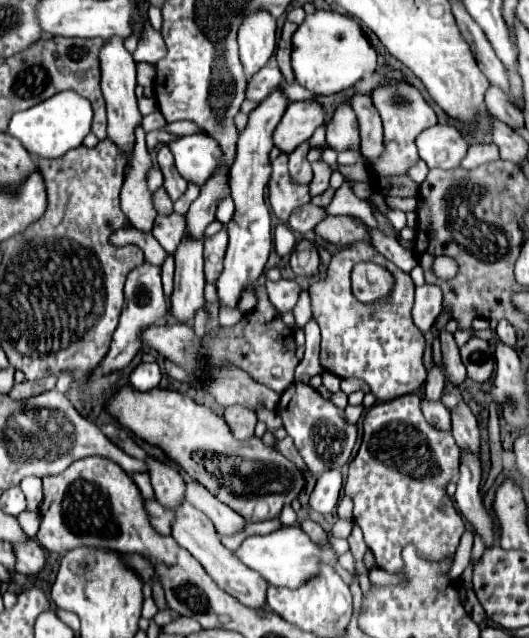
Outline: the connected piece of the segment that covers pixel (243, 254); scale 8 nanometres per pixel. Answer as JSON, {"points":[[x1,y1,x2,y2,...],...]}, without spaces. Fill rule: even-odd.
{"points":[[274,89,272,95,268,95,264,101,258,103,258,107,250,113,246,129,238,137,236,145,236,161,230,169,230,193,236,203,236,213,232,221,226,225,228,231,228,249,224,257,224,271,220,273,216,287,218,287,218,301,224,305,236,307,238,297,246,285,256,283,256,279,262,275,264,265,268,261,268,253,272,249,272,233,270,233,270,211,264,203,264,189,270,179,270,149,272,133,276,125,280,123,284,111,288,107,288,99,280,89]]}

